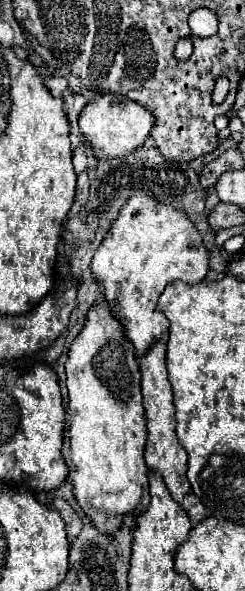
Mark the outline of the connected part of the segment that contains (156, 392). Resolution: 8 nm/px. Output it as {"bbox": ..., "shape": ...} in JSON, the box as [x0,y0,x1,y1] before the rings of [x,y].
{"bbox":[140,340,192,504],"shape":[[[160,340],[154,344],[148,354],[140,360],[140,372],[142,372],[142,396],[144,396],[144,408],[146,408],[146,426],[148,426],[148,442],[146,442],[146,452],[144,460],[150,472],[158,474],[168,490],[170,496],[182,504],[186,494],[192,490],[188,476],[186,476],[186,460],[188,454],[180,446],[176,438],[176,418],[174,418],[174,404],[172,404],[172,386],[168,382],[168,372],[166,372],[166,340]]]}

